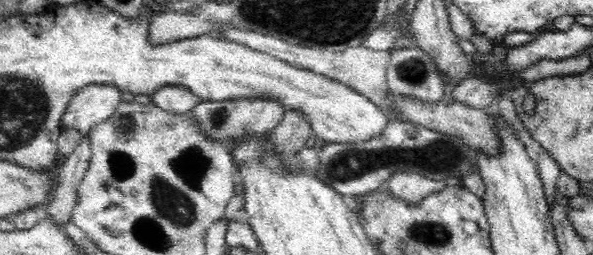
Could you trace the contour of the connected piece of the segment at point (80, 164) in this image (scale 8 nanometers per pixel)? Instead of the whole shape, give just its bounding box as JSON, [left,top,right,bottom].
[45,134,92,225]

